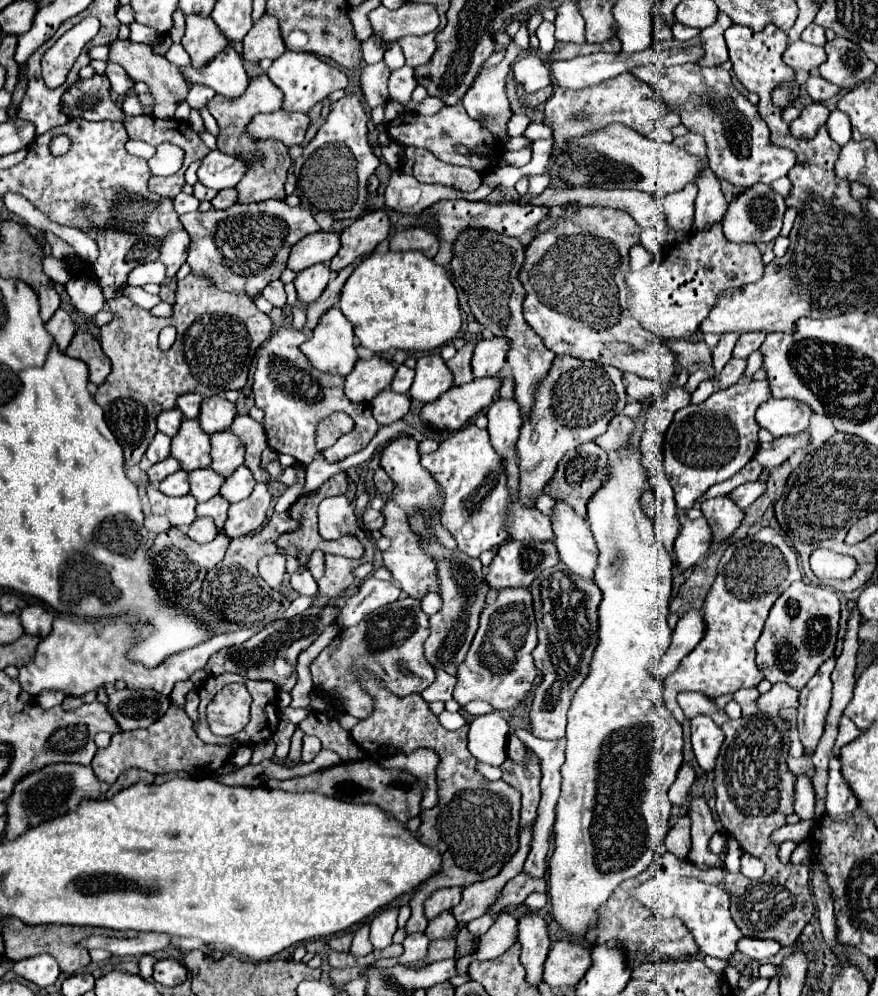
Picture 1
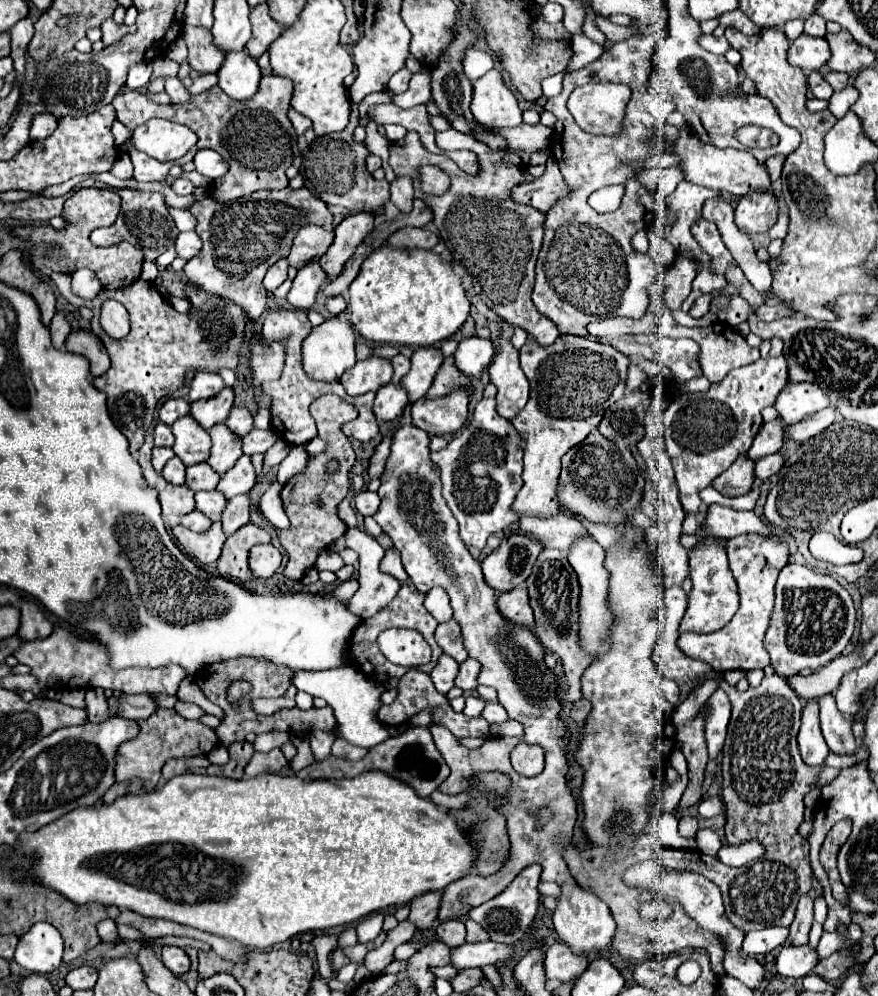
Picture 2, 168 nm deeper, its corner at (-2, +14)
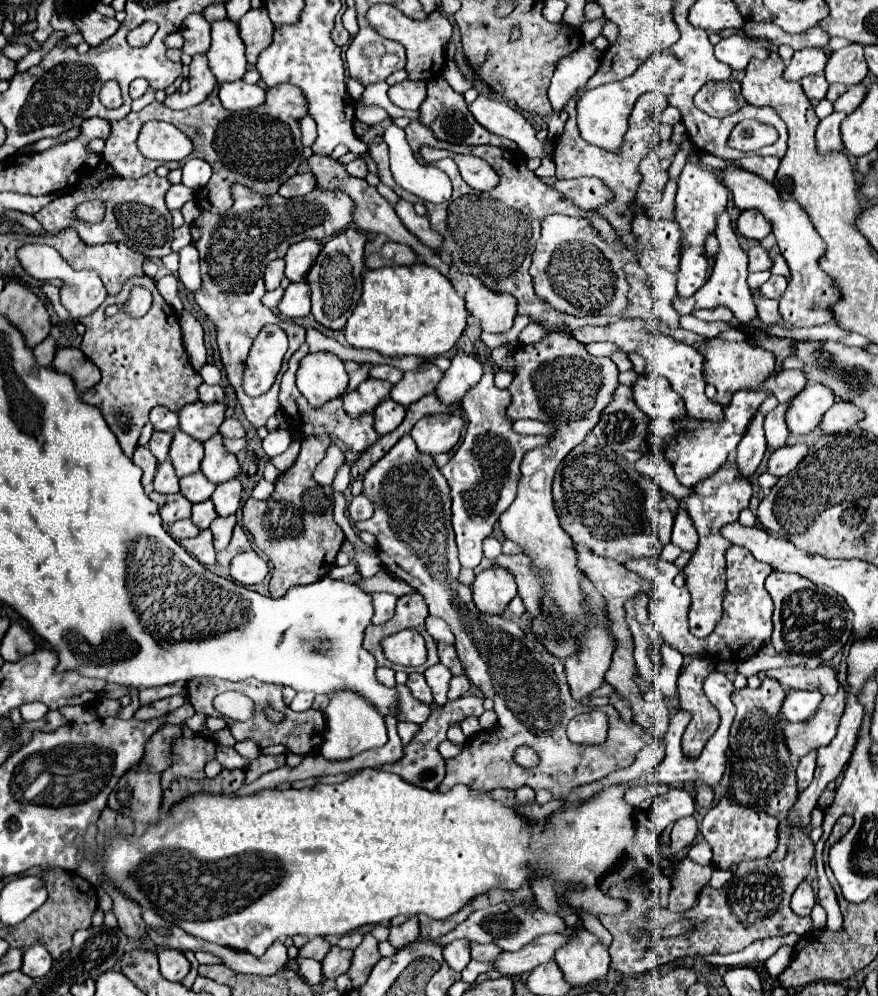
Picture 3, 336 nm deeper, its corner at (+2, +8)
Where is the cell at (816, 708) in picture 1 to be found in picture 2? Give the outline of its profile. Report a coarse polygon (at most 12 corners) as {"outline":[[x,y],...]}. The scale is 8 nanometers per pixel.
{"outline":[[817,698],[803,708],[799,750],[809,766],[829,748],[819,726]]}

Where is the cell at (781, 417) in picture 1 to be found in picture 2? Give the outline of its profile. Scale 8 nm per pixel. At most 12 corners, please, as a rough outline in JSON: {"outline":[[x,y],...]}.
{"outline":[[787,382],[773,406],[785,424],[827,408],[819,386]]}

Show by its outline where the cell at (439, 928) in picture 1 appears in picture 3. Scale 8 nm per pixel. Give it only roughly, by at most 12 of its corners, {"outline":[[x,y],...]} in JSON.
{"outline":[[455,940],[443,948],[445,962],[461,972],[469,960],[469,942]]}

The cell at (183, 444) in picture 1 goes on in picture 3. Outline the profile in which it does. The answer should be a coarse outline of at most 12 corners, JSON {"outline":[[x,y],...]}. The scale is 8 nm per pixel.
{"outline":[[177,430],[169,458],[179,478],[199,470],[203,442]]}

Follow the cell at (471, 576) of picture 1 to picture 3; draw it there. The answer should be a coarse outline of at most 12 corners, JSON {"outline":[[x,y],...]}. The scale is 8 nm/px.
{"outline":[[439,642],[439,662],[455,674],[465,674],[455,648]]}

